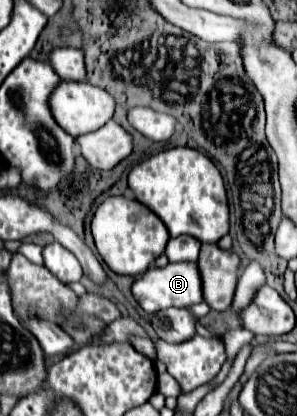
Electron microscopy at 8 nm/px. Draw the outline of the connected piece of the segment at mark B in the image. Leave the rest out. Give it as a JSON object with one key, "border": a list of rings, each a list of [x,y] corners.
{"border":[[[179,262],[179,264],[167,264],[165,268],[149,268],[139,280],[133,282],[131,292],[133,292],[133,298],[139,302],[139,306],[147,314],[155,314],[171,306],[189,308],[193,304],[203,302],[201,276],[199,276],[199,268],[195,262]]]}

